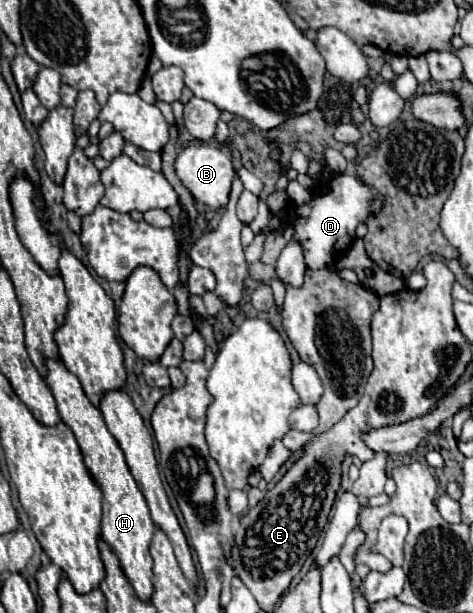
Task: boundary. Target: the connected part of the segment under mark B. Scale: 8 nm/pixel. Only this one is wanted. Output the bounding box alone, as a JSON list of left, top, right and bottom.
[174,144,234,210]

